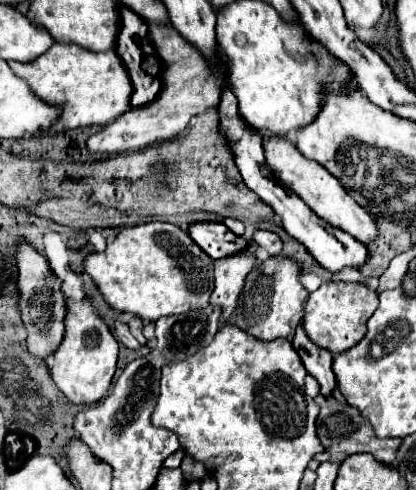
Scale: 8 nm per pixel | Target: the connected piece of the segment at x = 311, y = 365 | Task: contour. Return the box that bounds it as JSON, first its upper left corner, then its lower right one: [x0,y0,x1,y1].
[293,323,337,395]

